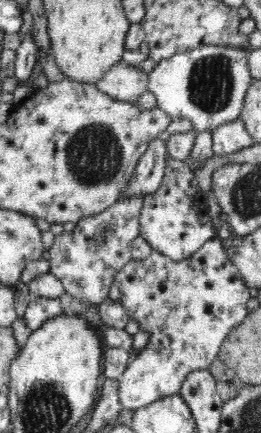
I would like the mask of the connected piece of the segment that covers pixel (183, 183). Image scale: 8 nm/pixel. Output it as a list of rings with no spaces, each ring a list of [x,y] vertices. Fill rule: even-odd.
[[[168,157],[162,185],[143,201],[139,235],[150,244],[153,250],[174,261],[180,261],[189,258],[204,243],[217,235],[208,213],[206,195],[200,190],[188,161],[178,161]]]

